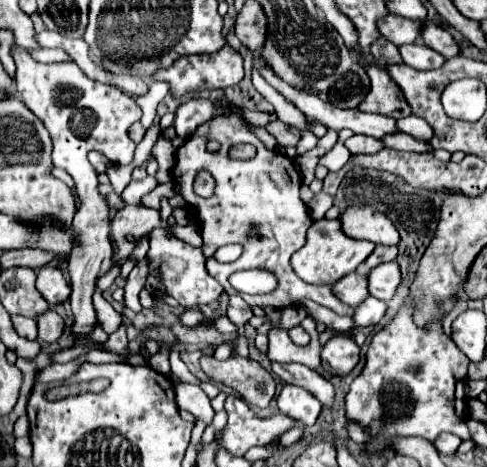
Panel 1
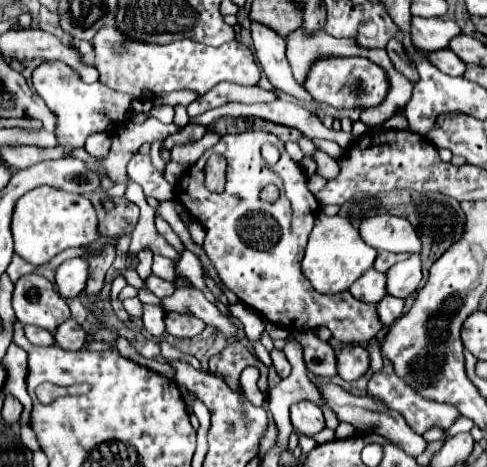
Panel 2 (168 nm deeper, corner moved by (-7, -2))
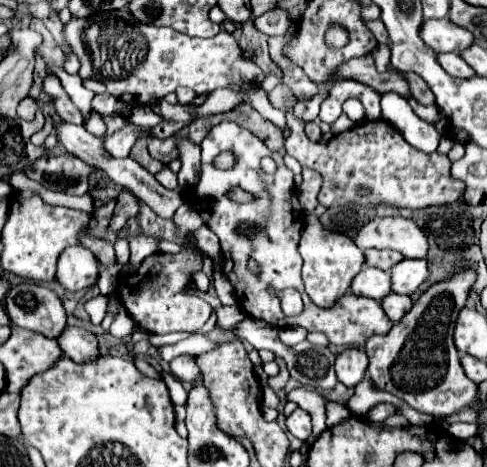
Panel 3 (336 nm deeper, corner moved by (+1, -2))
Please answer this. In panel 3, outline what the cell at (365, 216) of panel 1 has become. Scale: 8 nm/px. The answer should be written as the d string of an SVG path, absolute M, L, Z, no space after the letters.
M376 217L360 229L354 243L360 249L394 249L408 259L422 259L428 253L424 231L406 217Z

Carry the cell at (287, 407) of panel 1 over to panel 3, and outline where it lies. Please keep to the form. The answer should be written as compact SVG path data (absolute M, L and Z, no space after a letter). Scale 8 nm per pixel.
M296 409L290 417L286 417L286 429L300 441L308 441L310 433L312 433L312 423L310 423L310 415L304 409Z

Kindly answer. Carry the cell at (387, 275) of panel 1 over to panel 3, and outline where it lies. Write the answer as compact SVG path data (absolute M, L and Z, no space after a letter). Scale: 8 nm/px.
M402 259L392 267L392 291L394 293L414 293L430 277L426 259Z

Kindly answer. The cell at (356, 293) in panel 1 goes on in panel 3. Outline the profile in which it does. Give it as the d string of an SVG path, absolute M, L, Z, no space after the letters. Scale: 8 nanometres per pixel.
M364 267L352 281L350 291L354 295L382 301L390 293L390 273L380 271L376 267Z

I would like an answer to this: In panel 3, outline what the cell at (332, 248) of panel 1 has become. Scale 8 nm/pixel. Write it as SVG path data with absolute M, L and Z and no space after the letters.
M306 217L304 221L300 255L304 259L302 281L306 293L318 307L332 307L350 289L352 279L360 273L364 265L364 253L354 245L354 241L342 233L326 231L316 217Z

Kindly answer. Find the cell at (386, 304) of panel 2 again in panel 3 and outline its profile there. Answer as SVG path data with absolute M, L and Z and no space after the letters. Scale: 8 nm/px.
M390 293L386 299L382 299L382 309L392 319L392 323L398 323L408 313L408 309L412 309L412 299L408 295Z

